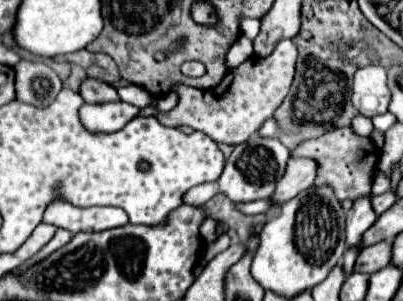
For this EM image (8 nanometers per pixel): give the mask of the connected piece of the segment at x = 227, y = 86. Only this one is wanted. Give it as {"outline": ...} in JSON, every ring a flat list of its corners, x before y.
{"outline":[[282,40,276,50,266,56,258,58,252,56,246,62,242,62,238,68,230,70,224,80,210,88,200,90,186,84,174,84,172,88,178,94,178,104,174,110,160,114,158,120,166,126,190,126,194,130,202,130,216,142,224,144,242,144,246,142,258,128,274,114,274,110,282,104,286,98,292,78,294,78,294,66,296,66,296,46,292,40]]}

